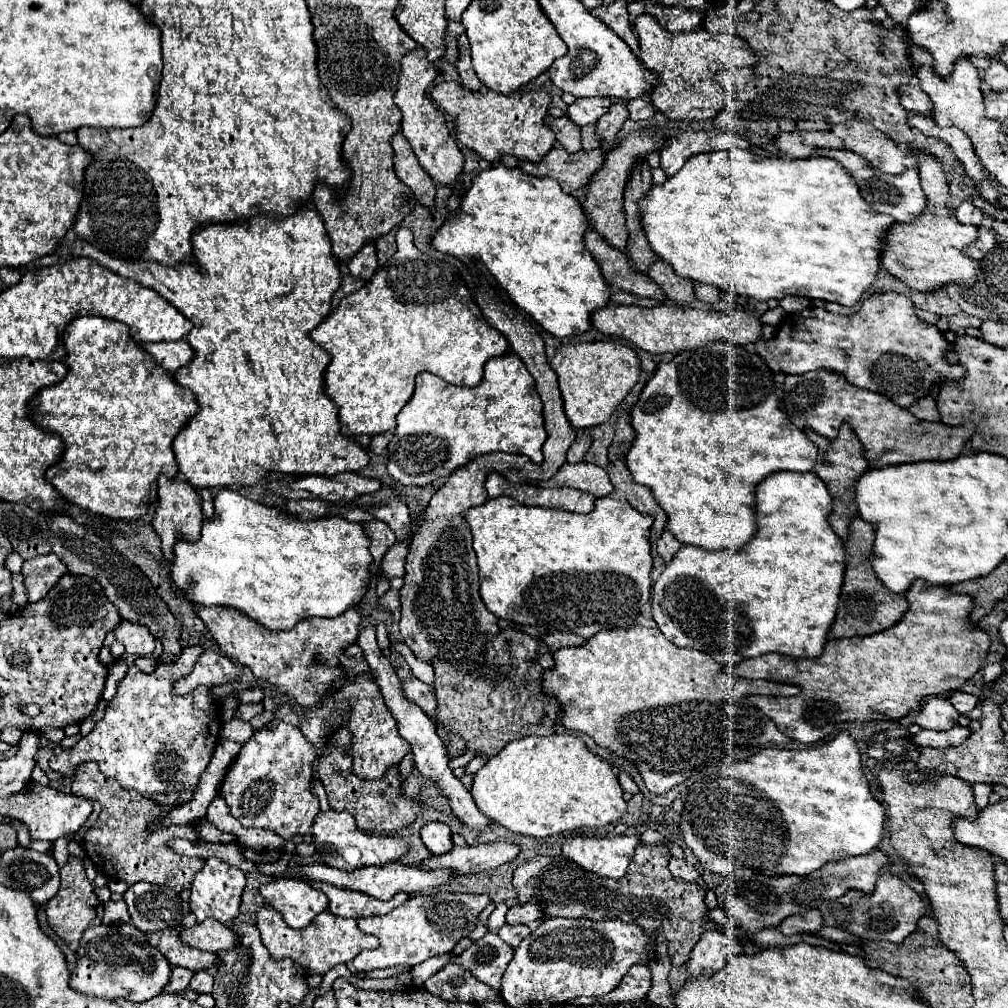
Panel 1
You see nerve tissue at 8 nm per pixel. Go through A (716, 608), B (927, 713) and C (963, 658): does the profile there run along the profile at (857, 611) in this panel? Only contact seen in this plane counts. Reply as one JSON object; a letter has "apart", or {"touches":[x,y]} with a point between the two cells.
{"A":{"touches":[840,588]},"B":"apart","C":{"touches":[880,630]}}

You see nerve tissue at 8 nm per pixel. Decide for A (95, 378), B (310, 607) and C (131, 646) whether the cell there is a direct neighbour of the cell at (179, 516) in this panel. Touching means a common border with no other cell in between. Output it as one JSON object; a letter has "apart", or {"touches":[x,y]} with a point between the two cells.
{"A":{"touches":[157,479]},"B":{"touches":[186,539]},"C":"apart"}

